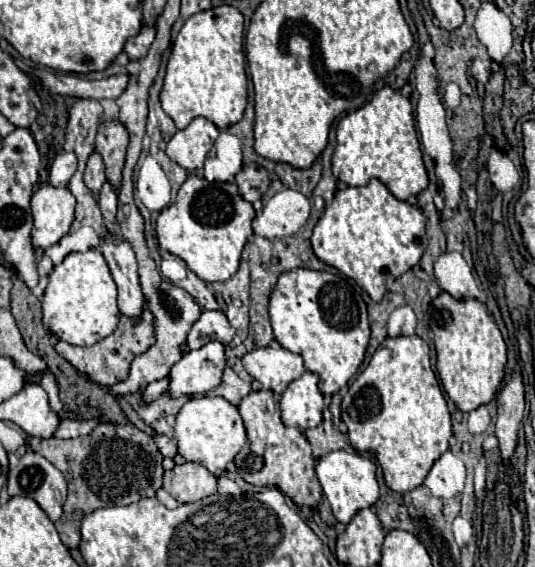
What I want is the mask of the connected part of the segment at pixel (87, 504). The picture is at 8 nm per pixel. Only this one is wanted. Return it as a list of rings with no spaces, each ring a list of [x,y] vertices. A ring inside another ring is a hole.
[[[97,426],[91,434],[69,440],[31,438],[29,446],[33,452],[45,456],[55,468],[59,468],[69,482],[69,496],[63,506],[63,516],[55,522],[55,528],[67,548],[79,546],[79,526],[87,512],[93,512],[99,506],[133,504],[155,496],[157,488],[161,488],[163,456],[153,438],[141,434],[135,426]]]

